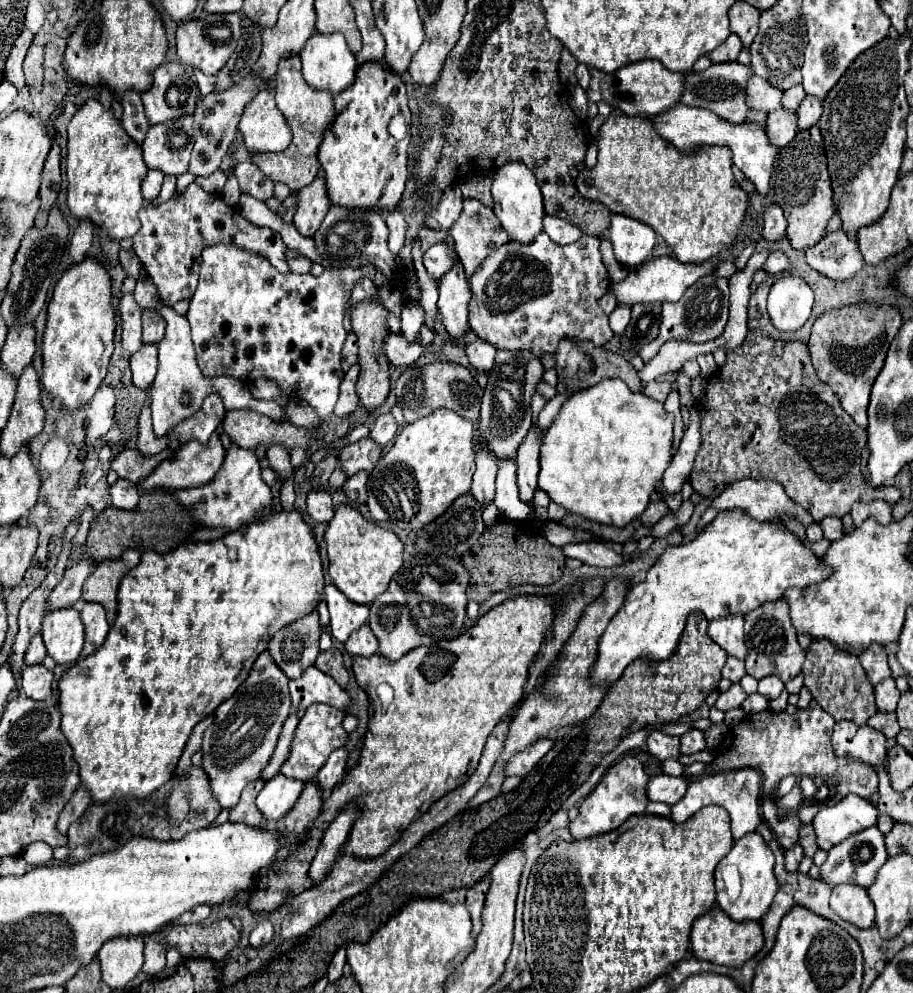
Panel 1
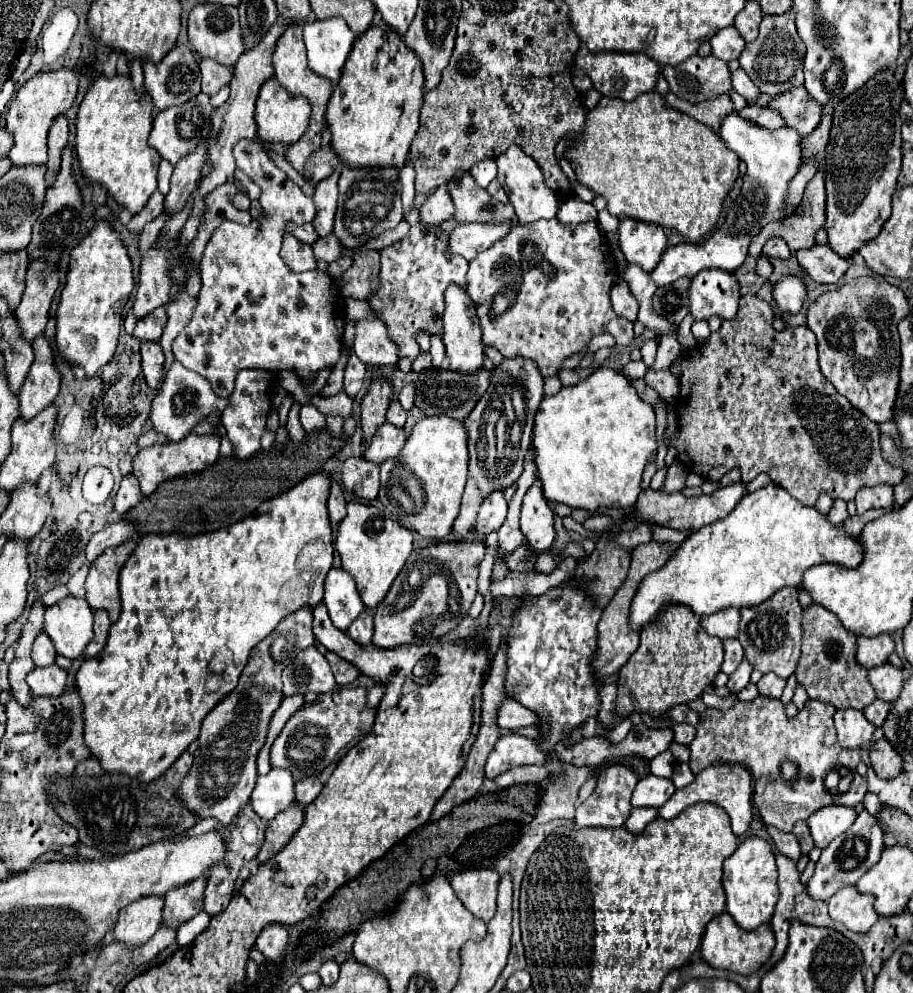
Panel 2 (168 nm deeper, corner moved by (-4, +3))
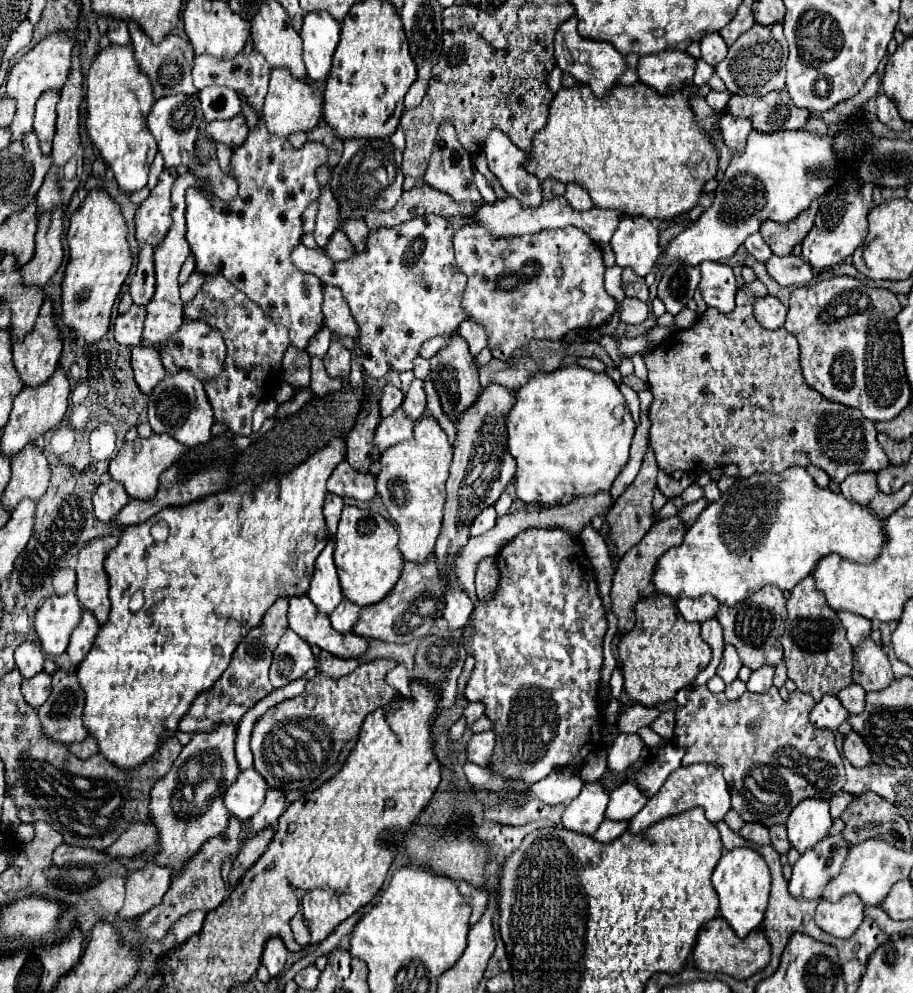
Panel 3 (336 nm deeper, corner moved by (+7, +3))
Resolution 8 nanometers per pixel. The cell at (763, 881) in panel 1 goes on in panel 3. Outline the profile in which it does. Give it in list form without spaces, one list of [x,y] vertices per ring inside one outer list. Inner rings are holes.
[[[748,847],[726,851],[714,869],[712,887],[718,893],[722,917],[728,921],[738,937],[746,937],[750,931],[760,927],[770,895],[770,869],[760,853]]]

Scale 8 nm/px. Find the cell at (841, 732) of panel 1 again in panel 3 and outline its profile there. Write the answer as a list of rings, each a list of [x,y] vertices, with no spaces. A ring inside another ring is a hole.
[[[826,695],[822,697],[810,711],[810,721],[816,727],[826,727],[830,731],[836,731],[846,719],[848,719],[848,711],[842,707],[842,703],[834,697],[834,695]]]

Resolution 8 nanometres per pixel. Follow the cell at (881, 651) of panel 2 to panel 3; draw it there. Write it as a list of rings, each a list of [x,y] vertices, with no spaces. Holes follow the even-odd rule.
[[[838,611],[838,617],[846,629],[846,639],[850,641],[852,647],[856,647],[864,637],[870,635],[870,629],[872,629],[872,623],[856,613],[850,613],[850,611]]]

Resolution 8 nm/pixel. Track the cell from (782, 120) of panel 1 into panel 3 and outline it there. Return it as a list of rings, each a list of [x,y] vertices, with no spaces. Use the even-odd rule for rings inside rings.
[[[720,113],[720,131],[724,135],[724,143],[730,149],[730,153],[740,153],[744,151],[746,145],[746,137],[752,131],[752,123],[748,123],[742,117],[732,117],[726,113]]]

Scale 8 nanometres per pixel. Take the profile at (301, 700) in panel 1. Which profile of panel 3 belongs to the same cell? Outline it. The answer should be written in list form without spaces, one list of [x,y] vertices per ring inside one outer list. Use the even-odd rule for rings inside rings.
[[[286,629],[282,639],[274,649],[274,659],[270,665],[270,681],[274,687],[284,687],[298,677],[304,677],[308,669],[316,667],[314,653],[310,645],[300,639],[292,629]]]

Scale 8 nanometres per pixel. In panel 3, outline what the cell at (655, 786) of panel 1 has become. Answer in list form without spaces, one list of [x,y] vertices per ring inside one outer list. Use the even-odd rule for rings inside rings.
[[[626,781],[610,793],[604,817],[610,821],[630,821],[646,801],[646,795],[640,793],[630,781]]]

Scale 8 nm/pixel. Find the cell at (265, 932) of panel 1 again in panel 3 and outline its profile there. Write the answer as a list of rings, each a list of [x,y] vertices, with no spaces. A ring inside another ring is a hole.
[[[274,937],[266,943],[264,953],[262,953],[262,965],[268,969],[270,977],[278,977],[282,973],[286,957],[288,957],[288,951],[284,949],[284,945],[278,937]]]

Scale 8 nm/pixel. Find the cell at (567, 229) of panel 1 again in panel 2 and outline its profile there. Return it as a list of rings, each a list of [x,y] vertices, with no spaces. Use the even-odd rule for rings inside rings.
[[[571,197],[561,203],[557,211],[557,221],[561,225],[579,225],[585,221],[595,221],[597,219],[597,209],[591,203],[581,201],[579,197]]]

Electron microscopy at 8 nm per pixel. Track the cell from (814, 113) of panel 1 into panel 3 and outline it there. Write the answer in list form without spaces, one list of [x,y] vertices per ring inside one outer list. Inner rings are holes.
[[[772,91],[764,97],[732,95],[726,103],[726,113],[734,117],[748,117],[754,131],[776,133],[786,129],[800,129],[806,125],[810,113],[792,103],[786,91]]]

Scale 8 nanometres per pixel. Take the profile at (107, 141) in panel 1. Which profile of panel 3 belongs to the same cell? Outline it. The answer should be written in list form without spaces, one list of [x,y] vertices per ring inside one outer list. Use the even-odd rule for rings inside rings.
[[[108,45],[102,49],[90,65],[88,71],[88,115],[86,127],[90,141],[98,147],[102,159],[112,167],[114,177],[124,193],[134,193],[146,185],[148,167],[154,159],[158,145],[146,127],[146,117],[152,111],[154,95],[148,75],[138,67],[134,59],[134,47],[128,45]]]

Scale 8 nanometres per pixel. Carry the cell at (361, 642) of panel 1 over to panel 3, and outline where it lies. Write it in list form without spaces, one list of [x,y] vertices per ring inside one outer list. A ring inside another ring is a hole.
[[[344,599],[332,613],[330,613],[330,621],[332,621],[332,627],[340,633],[350,633],[352,631],[352,625],[356,623],[356,617],[358,617],[358,611],[360,607],[348,599]]]

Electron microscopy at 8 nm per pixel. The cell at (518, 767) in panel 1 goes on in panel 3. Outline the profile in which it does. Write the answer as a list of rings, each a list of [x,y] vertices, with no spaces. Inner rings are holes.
[[[482,731],[482,733],[474,733],[466,745],[466,757],[468,761],[484,767],[490,761],[492,749],[494,749],[496,737],[492,731]]]

